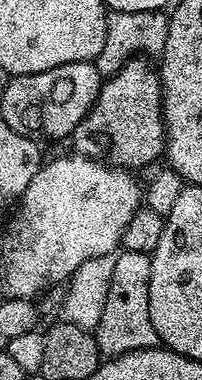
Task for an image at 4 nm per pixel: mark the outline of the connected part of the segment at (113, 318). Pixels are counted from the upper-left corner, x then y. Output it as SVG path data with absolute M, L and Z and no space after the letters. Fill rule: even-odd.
M121 251L116 256L113 277L110 279L109 293L102 309L101 320L94 329L97 348L101 357L121 356L134 350L146 350L160 344L150 322L150 270L152 258L147 252Z

